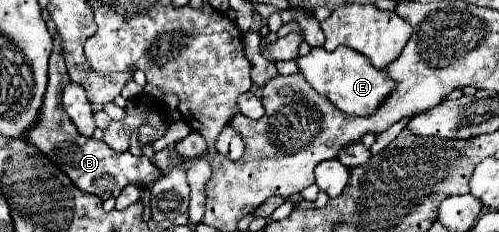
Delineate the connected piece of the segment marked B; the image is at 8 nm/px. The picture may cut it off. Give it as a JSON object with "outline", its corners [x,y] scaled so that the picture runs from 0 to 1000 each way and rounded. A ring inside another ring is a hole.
{"outline":[[[114,155],[106,172],[106,224],[98,259],[98,362],[86,422],[86,466],[78,474],[78,509],[70,543],[46,578],[46,603],[66,621],[98,690],[106,690],[106,707],[114,707],[114,724],[122,724],[162,828],[190,836],[202,862],[214,862],[218,845],[234,853],[246,802],[255,793],[275,793],[275,810],[295,810],[303,784],[311,784],[323,759],[323,733],[295,672],[230,655],[226,638],[218,638],[210,603],[170,595],[154,569],[150,534],[138,517],[138,500],[122,466],[122,379],[126,379],[130,328],[134,328],[134,293],[122,241],[122,164]]]}

